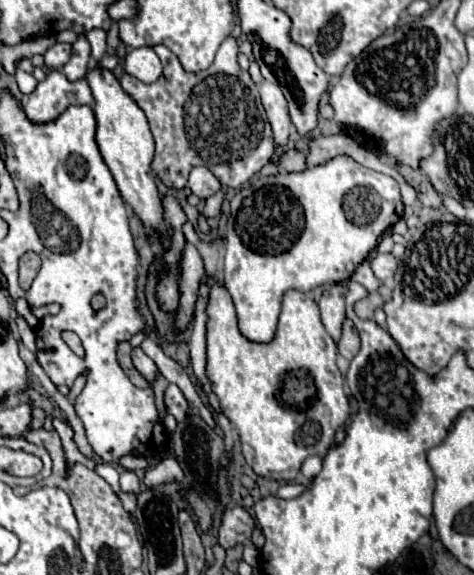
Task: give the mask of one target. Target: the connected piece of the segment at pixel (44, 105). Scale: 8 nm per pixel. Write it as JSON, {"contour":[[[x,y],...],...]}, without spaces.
{"contour":[[[52,70],[44,82],[28,96],[22,110],[32,124],[46,124],[56,120],[70,104],[90,106],[94,102],[90,86],[86,80],[68,82],[60,70]]]}

